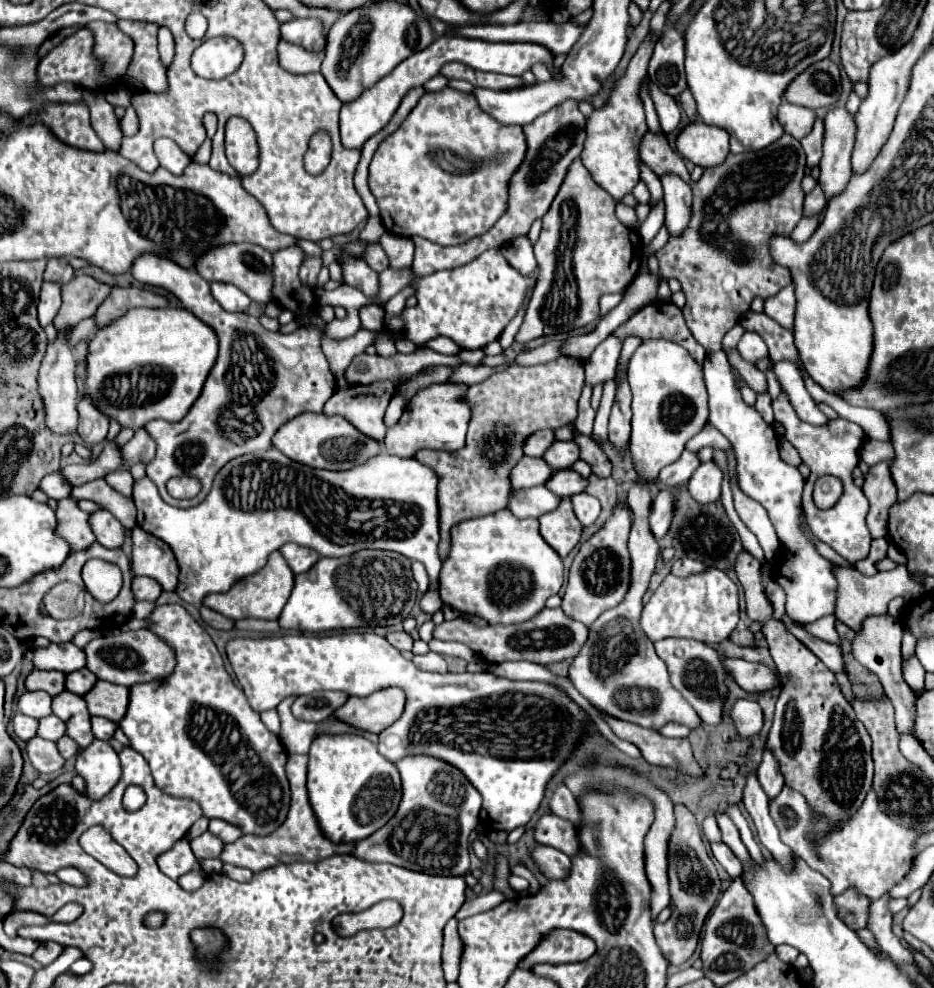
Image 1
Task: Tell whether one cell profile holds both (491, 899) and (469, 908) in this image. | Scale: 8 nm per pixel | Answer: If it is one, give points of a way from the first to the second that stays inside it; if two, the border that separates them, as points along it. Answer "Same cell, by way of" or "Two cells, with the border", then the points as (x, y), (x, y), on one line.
Same cell, by way of (480, 901)

